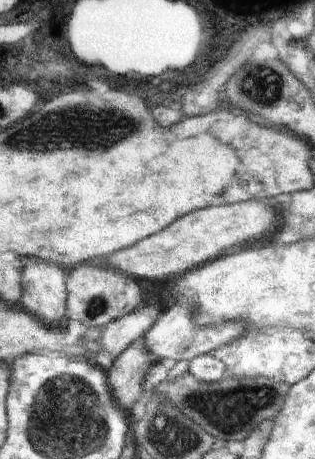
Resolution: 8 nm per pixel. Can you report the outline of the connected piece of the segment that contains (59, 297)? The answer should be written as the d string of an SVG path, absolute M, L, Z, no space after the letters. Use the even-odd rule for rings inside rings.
M27 259L22 273L21 309L37 316L46 326L59 327L65 317L65 299L69 299L65 293L65 273L51 262Z

